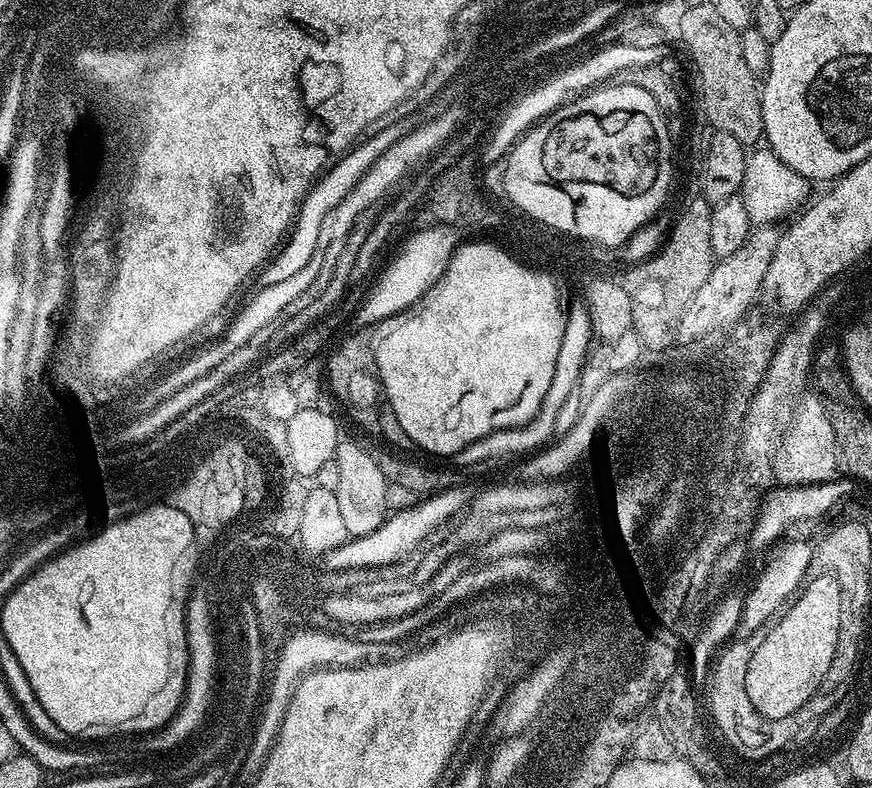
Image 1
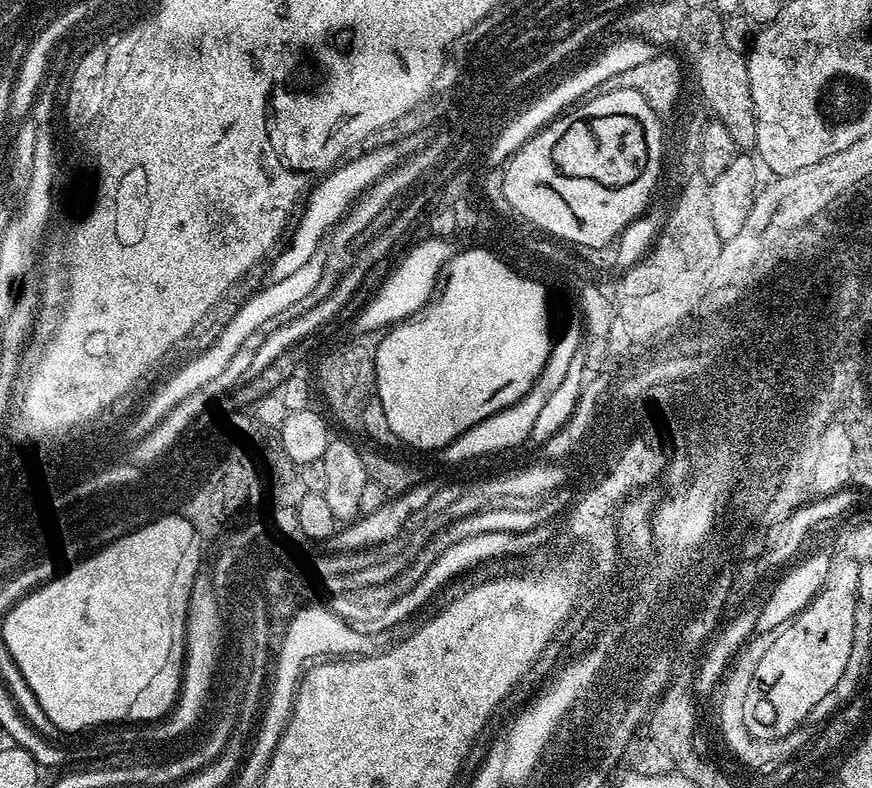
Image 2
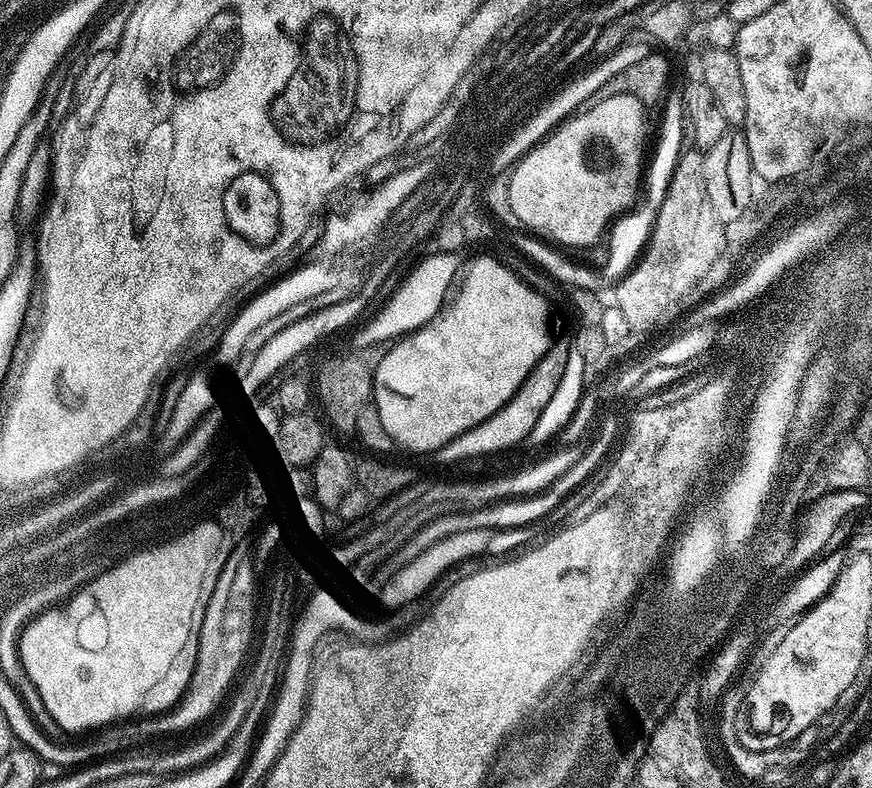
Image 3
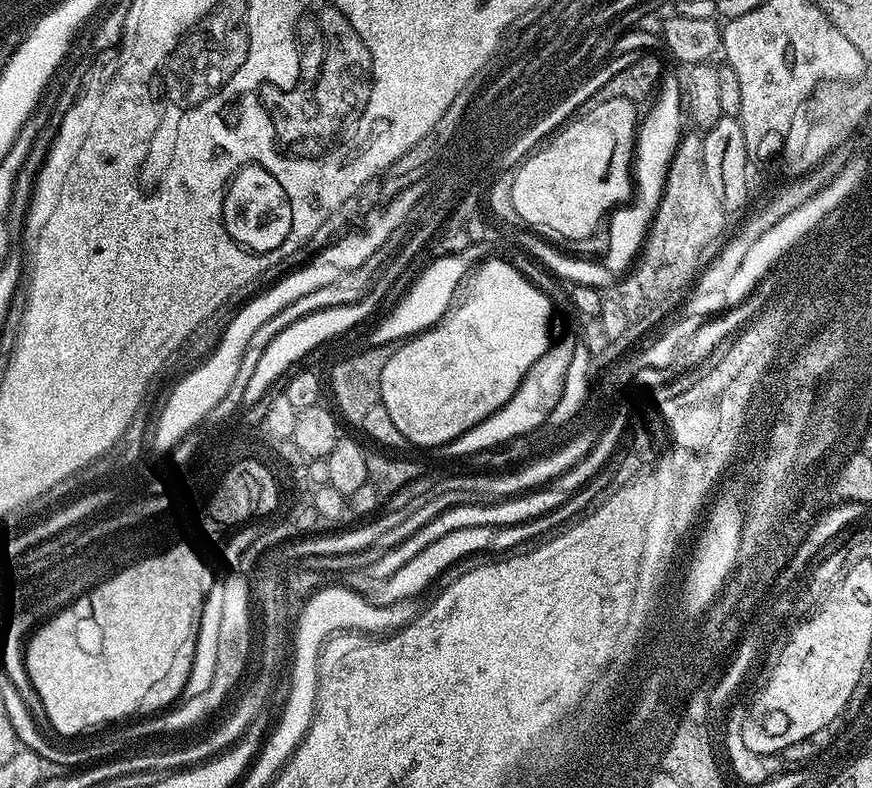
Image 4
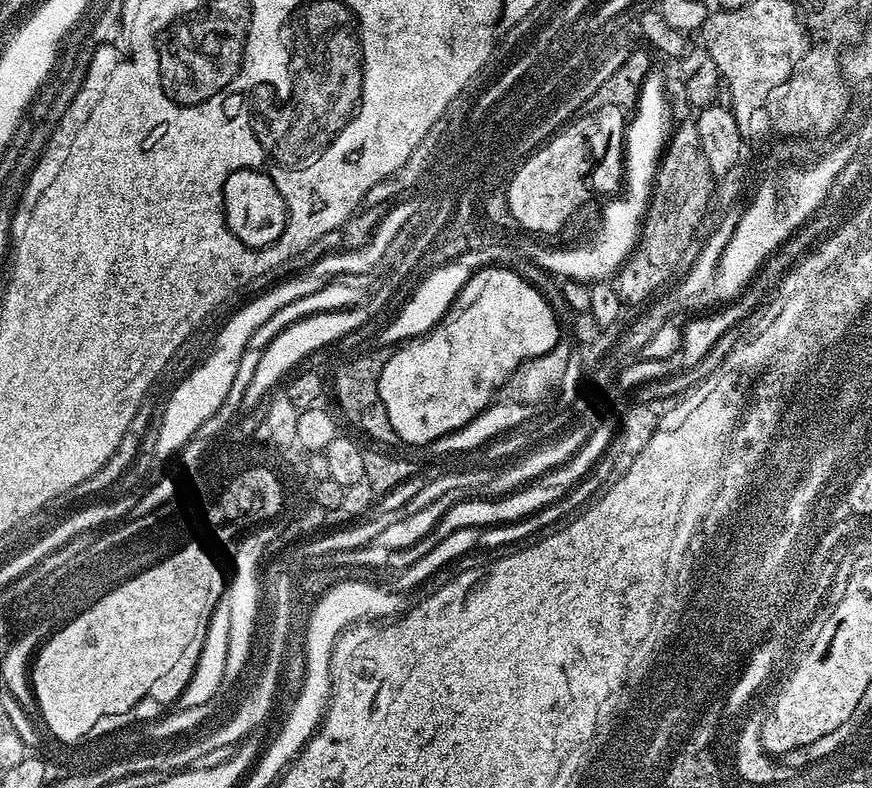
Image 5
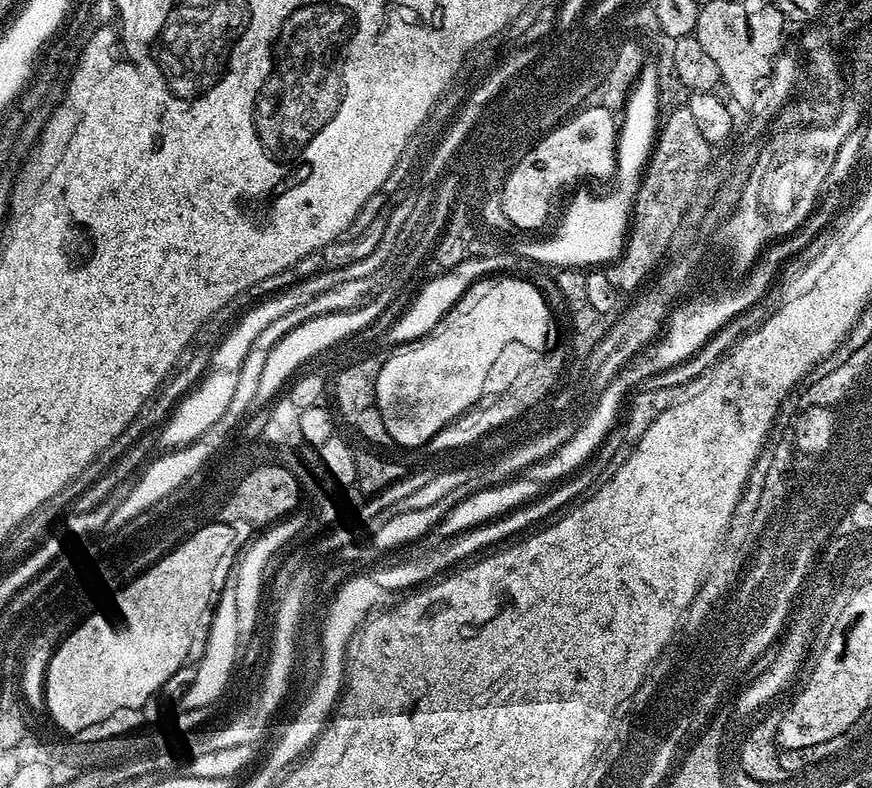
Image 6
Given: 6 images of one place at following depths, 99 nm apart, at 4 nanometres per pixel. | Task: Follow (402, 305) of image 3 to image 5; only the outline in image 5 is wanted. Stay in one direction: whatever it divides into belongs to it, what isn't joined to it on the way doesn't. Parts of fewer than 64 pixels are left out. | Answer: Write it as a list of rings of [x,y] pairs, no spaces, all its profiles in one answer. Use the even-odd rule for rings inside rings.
[[[485,243],[478,249],[472,249],[465,252],[463,259],[456,261],[452,267],[444,268],[444,271],[436,272],[423,288],[420,288],[419,295],[409,304],[407,312],[404,316],[397,320],[391,317],[387,321],[385,327],[379,329],[379,335],[384,337],[384,340],[391,340],[393,345],[399,345],[401,342],[407,342],[415,337],[423,336],[429,332],[431,328],[435,328],[439,324],[440,319],[444,317],[444,313],[452,307],[452,303],[456,300],[456,295],[463,290],[466,282],[476,272],[480,272],[484,268],[493,266],[507,266],[510,262],[511,247],[507,243],[504,244],[488,244]]]

